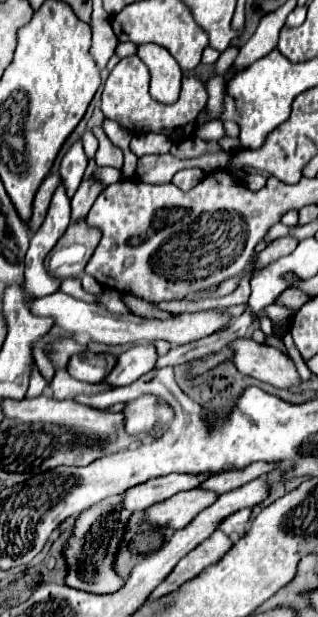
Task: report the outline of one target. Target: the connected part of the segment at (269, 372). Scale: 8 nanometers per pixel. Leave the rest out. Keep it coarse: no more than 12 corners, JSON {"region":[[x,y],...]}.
{"region":[[249,337],[231,341],[243,375],[279,389],[301,381],[295,363]]}

